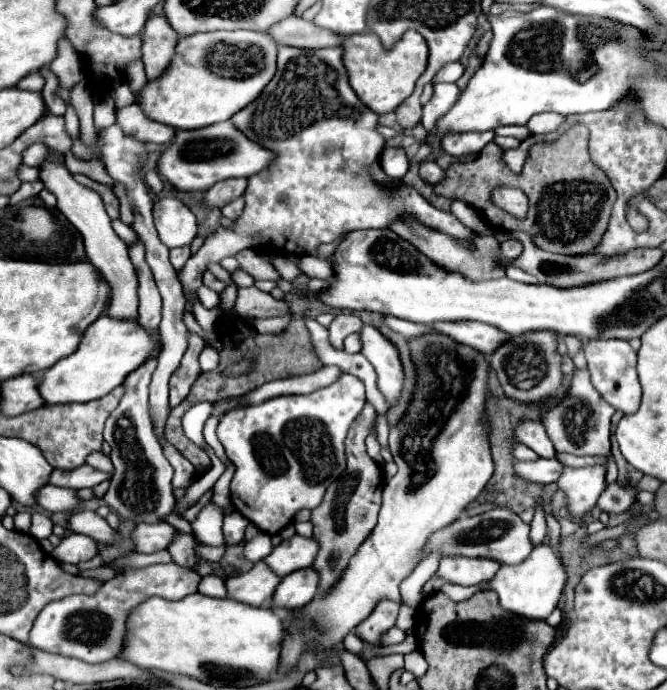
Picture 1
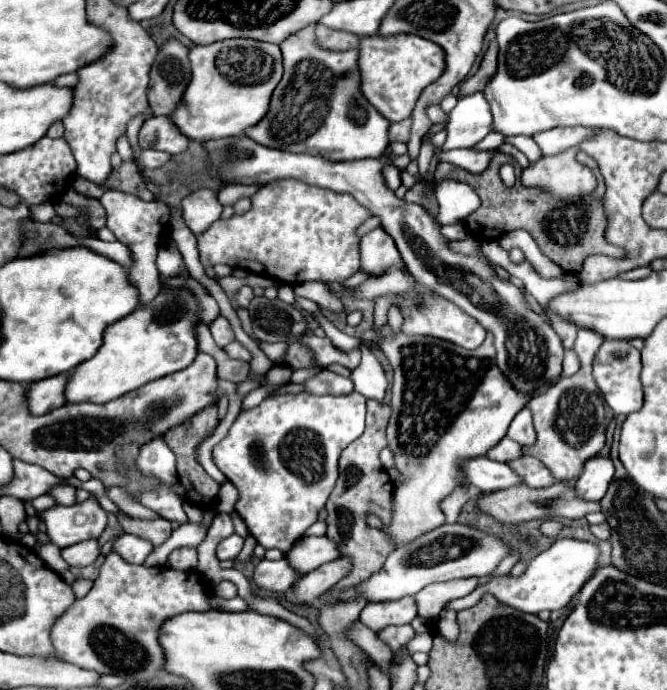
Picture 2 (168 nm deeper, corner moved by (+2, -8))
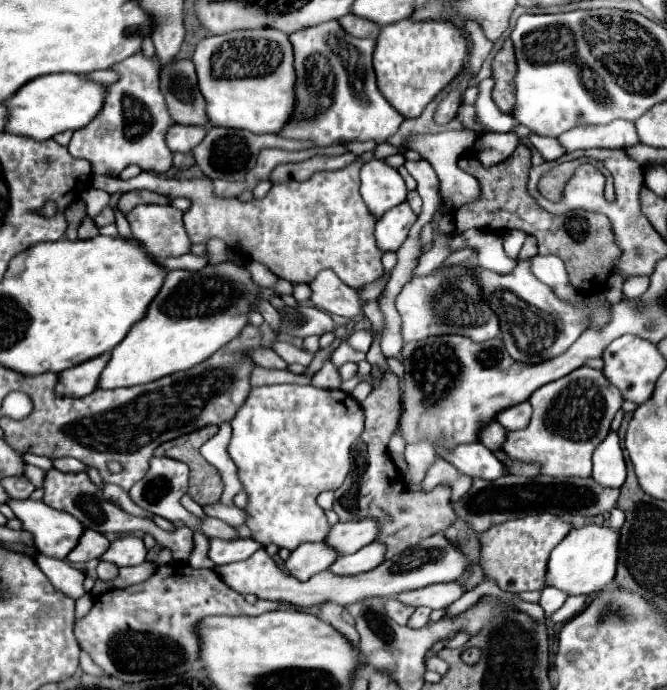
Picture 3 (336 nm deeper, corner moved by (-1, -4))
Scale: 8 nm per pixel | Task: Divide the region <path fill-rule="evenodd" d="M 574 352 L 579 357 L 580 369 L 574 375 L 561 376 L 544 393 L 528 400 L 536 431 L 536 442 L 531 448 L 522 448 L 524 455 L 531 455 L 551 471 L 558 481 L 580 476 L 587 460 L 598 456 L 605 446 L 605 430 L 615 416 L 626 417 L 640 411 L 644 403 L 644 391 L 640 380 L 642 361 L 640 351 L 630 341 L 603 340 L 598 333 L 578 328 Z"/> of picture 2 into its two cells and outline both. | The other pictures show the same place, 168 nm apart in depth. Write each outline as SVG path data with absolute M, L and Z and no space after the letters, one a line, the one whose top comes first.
M578 328L573 350L581 362L579 371L571 376L561 376L544 393L526 404L532 413L536 442L522 451L524 455L540 459L558 481L578 478L586 461L598 456L605 446L605 430L614 413L605 404L592 374L593 360L603 341L598 333Z
M604 340L595 354L592 374L605 404L614 416L626 417L640 411L644 403L644 391L640 380L642 361L640 351L630 341Z

